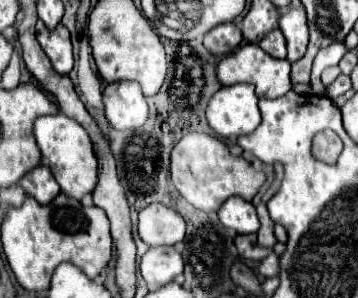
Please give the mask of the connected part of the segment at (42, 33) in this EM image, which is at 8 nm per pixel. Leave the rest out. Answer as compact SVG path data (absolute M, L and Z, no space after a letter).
M38 20L38 24L36 24L36 38L38 38L42 50L46 52L46 56L50 58L54 70L60 72L60 74L68 74L72 70L72 66L74 66L74 58L72 58L70 32L66 30L66 26L58 24L54 30L48 30Z

